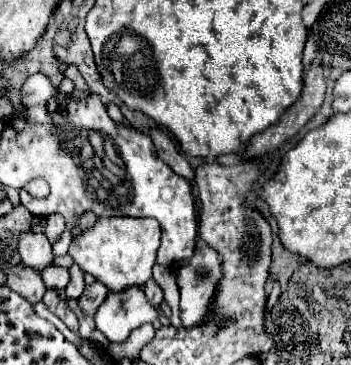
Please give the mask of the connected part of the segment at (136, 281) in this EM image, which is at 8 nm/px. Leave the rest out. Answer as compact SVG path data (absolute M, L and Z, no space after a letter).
M111 217L97 219L97 223L79 233L71 247L69 255L81 267L83 273L93 275L113 293L123 293L129 287L143 287L151 279L151 267L155 265L159 249L161 227L155 219L133 219L133 217Z

